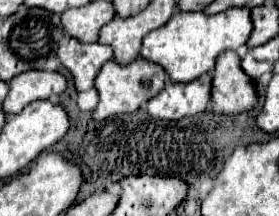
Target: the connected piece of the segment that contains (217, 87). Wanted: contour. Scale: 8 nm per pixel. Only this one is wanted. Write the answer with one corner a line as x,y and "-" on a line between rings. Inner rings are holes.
222,52
214,66
210,110
214,114
240,114
254,108
256,102
258,98
254,84
250,78
246,78
246,74
242,74
238,52

